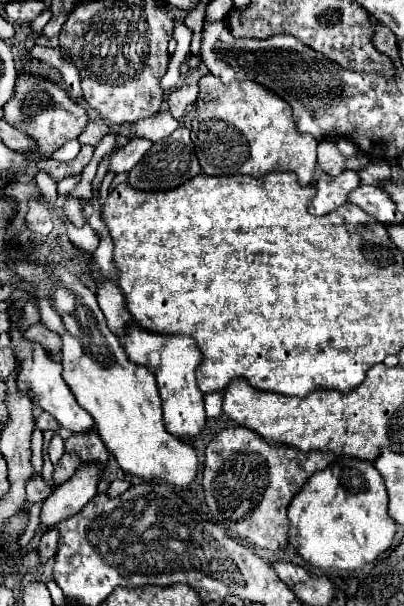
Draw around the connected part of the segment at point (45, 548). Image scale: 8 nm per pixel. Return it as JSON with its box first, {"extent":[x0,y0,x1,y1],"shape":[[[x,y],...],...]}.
{"extent":[38,529,58,563],"shape":[[[50,529],[50,531],[42,533],[40,547],[38,547],[42,563],[46,563],[50,557],[56,555],[56,541],[58,541],[58,529]]]}

